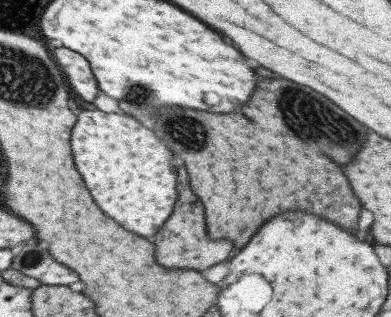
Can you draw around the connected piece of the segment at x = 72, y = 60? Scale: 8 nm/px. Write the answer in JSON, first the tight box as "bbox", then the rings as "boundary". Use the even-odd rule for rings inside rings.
{"bbox":[54,47,98,103],"boundary":[[[58,47],[54,49],[54,61],[62,67],[62,71],[66,73],[72,89],[88,103],[94,101],[94,97],[98,95],[98,85],[96,85],[96,79],[92,75],[92,69],[88,65],[88,61],[76,53],[76,51],[70,51],[70,49],[64,49],[64,47]]]}

